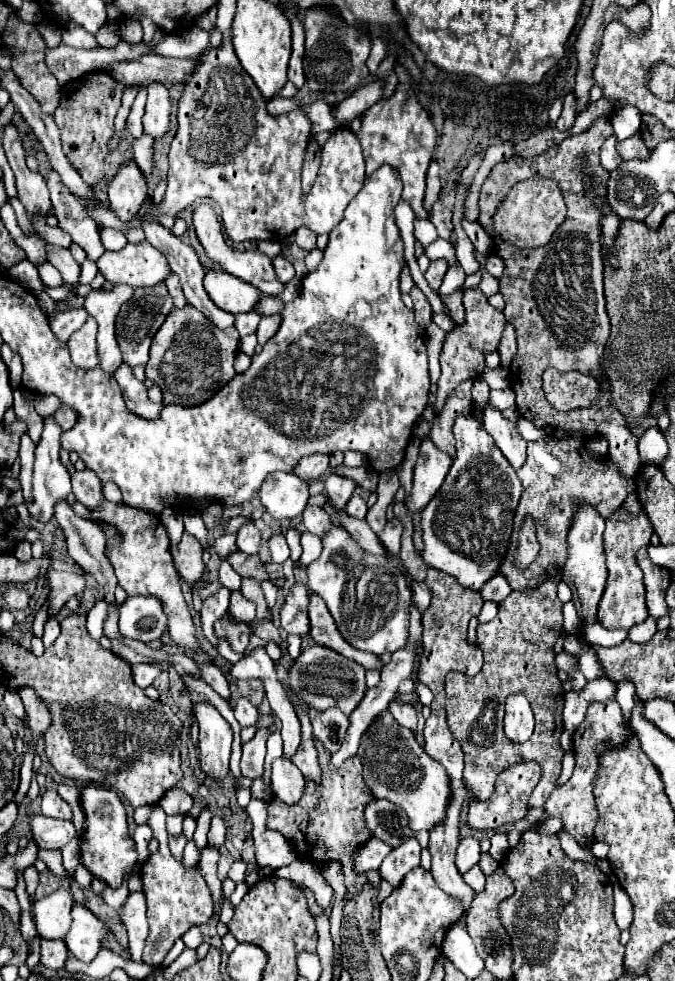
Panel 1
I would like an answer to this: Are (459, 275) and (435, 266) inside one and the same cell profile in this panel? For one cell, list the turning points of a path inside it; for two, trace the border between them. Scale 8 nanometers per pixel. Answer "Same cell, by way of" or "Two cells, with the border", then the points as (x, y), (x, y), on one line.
Two cells, with the border (438, 292), (440, 290), (440, 287), (442, 286), (446, 271), (448, 271), (449, 266)

